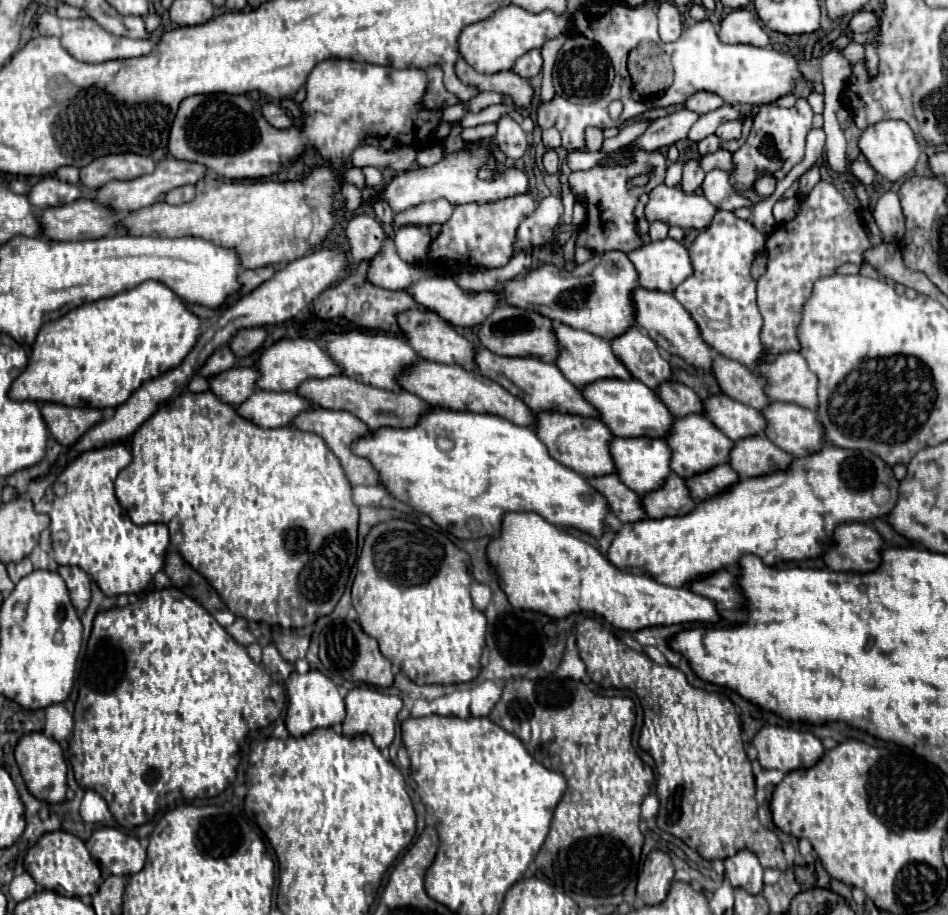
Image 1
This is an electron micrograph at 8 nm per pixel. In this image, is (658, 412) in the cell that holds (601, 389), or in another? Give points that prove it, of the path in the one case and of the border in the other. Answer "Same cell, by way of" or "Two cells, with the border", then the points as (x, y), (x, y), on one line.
Same cell, by way of (624, 390), (632, 400), (653, 408)

